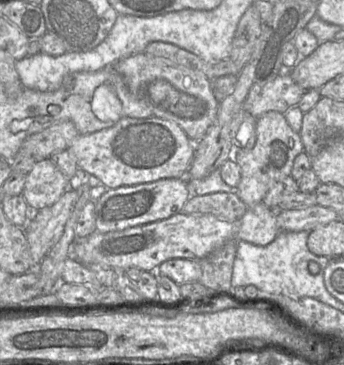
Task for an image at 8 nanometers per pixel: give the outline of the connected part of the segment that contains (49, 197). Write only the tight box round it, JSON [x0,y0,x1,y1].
[21,158,69,210]

